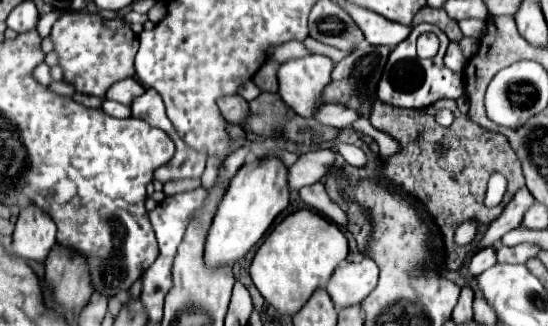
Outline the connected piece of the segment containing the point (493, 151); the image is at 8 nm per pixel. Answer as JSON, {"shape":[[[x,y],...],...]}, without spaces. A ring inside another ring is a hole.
{"shape":[[[439,100],[427,108],[419,110],[407,110],[407,108],[391,108],[383,102],[375,102],[369,120],[377,130],[383,130],[391,134],[395,140],[401,142],[403,150],[395,156],[391,156],[385,164],[381,174],[391,180],[393,184],[399,184],[405,192],[415,194],[431,212],[435,218],[443,240],[445,240],[445,264],[447,270],[459,270],[465,262],[465,256],[471,252],[471,248],[461,248],[453,240],[455,228],[475,218],[479,222],[479,232],[483,234],[489,222],[501,216],[503,208],[511,202],[513,192],[517,192],[525,180],[521,172],[521,162],[515,158],[507,138],[503,134],[487,132],[485,128],[479,128],[475,122],[469,122],[465,114],[459,114],[455,100]],[[441,108],[449,108],[455,116],[453,124],[449,128],[443,128],[435,122],[435,112]],[[443,144],[447,154],[439,156],[435,152],[435,146]],[[493,172],[501,172],[507,176],[507,194],[495,208],[483,208],[483,198],[487,192],[487,180]]]}

